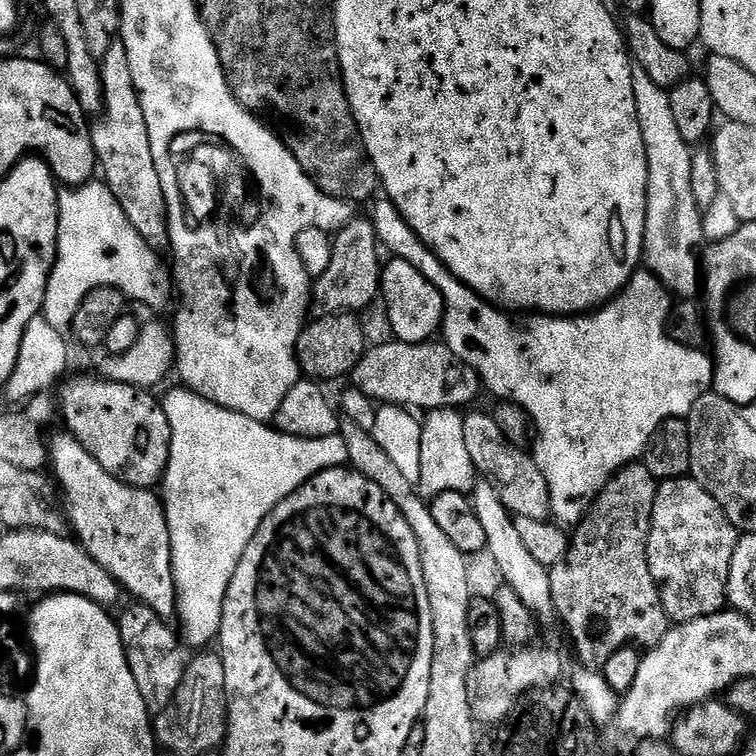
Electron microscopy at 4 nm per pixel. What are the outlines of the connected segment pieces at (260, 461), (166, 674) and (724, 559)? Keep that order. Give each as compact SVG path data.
M177 386L168 397L163 397L164 413L170 422L172 437L170 438L170 458L168 468L164 472L162 481L162 499L164 510L168 513L168 528L171 530L170 546L172 547L172 569L174 570L174 582L176 583L176 616L180 620L179 627L182 629L182 640L189 649L200 650L217 639L222 626L222 606L226 598L226 590L230 586L230 578L234 578L234 570L238 570L238 562L242 562L242 554L246 554L246 546L250 546L250 538L258 534L258 526L274 510L274 506L281 504L287 496L294 494L294 490L302 487L310 478L314 478L319 472L327 468L343 468L348 464L346 454L346 442L338 434L323 436L322 438L298 438L285 432L280 432L271 423L254 418L246 418L246 414L238 414L202 398L198 393L192 392L183 386Z
M132 602L132 605L118 616L120 637L126 650L130 674L134 674L134 682L138 682L138 694L142 694L142 702L146 702L149 713L152 714L158 714L172 704L174 694L182 682L186 648L177 629L172 629L172 626L169 621L154 614L152 608L139 602Z
M691 478L665 480L657 487L648 535L648 565L654 582L660 588L660 601L669 621L685 624L694 618L725 611L730 562L734 562L734 550L740 538L741 533L730 522L722 505L698 481Z

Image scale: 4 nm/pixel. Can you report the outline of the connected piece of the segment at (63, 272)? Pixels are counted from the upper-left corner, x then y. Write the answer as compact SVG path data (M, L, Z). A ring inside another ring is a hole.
M91 180L79 186L61 187L59 194L60 221L56 243L56 265L52 268L48 279L42 309L46 322L50 322L50 326L54 326L54 330L59 332L71 329L74 314L78 314L78 306L82 306L86 294L90 294L90 290L95 288L116 288L129 301L136 300L154 310L162 309L172 296L172 278L157 249L150 247L134 230L134 226L107 184L102 180Z

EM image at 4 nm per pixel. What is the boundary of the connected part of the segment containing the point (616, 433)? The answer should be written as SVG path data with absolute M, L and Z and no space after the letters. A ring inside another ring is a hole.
M380 198L371 205L372 213L370 219L376 230L376 238L380 241L385 249L392 251L391 255L398 260L410 262L414 270L418 270L424 277L432 283L442 294L444 299L444 322L442 325L442 340L447 344L462 362L466 362L480 376L483 387L488 388L500 400L512 400L516 404L523 404L524 409L530 414L532 426L534 429L534 459L538 470L542 470L542 478L546 478L546 486L550 490L550 506L552 507L552 516L555 517L561 525L575 526L580 523L581 518L585 516L592 508L592 503L600 496L600 491L610 482L610 478L627 464L639 461L643 457L644 450L648 443L652 441L652 435L660 429L660 425L666 420L673 418L684 418L694 402L705 395L706 390L713 387L712 373L714 371L714 360L707 351L698 348L687 348L678 342L674 342L668 337L668 315L672 309L674 300L670 295L664 283L661 282L653 272L647 270L638 270L630 278L630 282L614 299L608 303L600 305L599 308L577 314L574 316L545 316L543 314L509 314L501 310L495 304L489 304L483 300L474 290L467 288L450 270L442 263L436 255L414 234L414 230L402 218L402 214L393 206L391 200Z

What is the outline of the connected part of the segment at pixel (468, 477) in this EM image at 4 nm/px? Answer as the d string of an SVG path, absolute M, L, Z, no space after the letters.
M434 408L422 420L422 474L418 491L427 501L447 492L471 493L478 483L478 473L466 450L464 416L454 408Z

